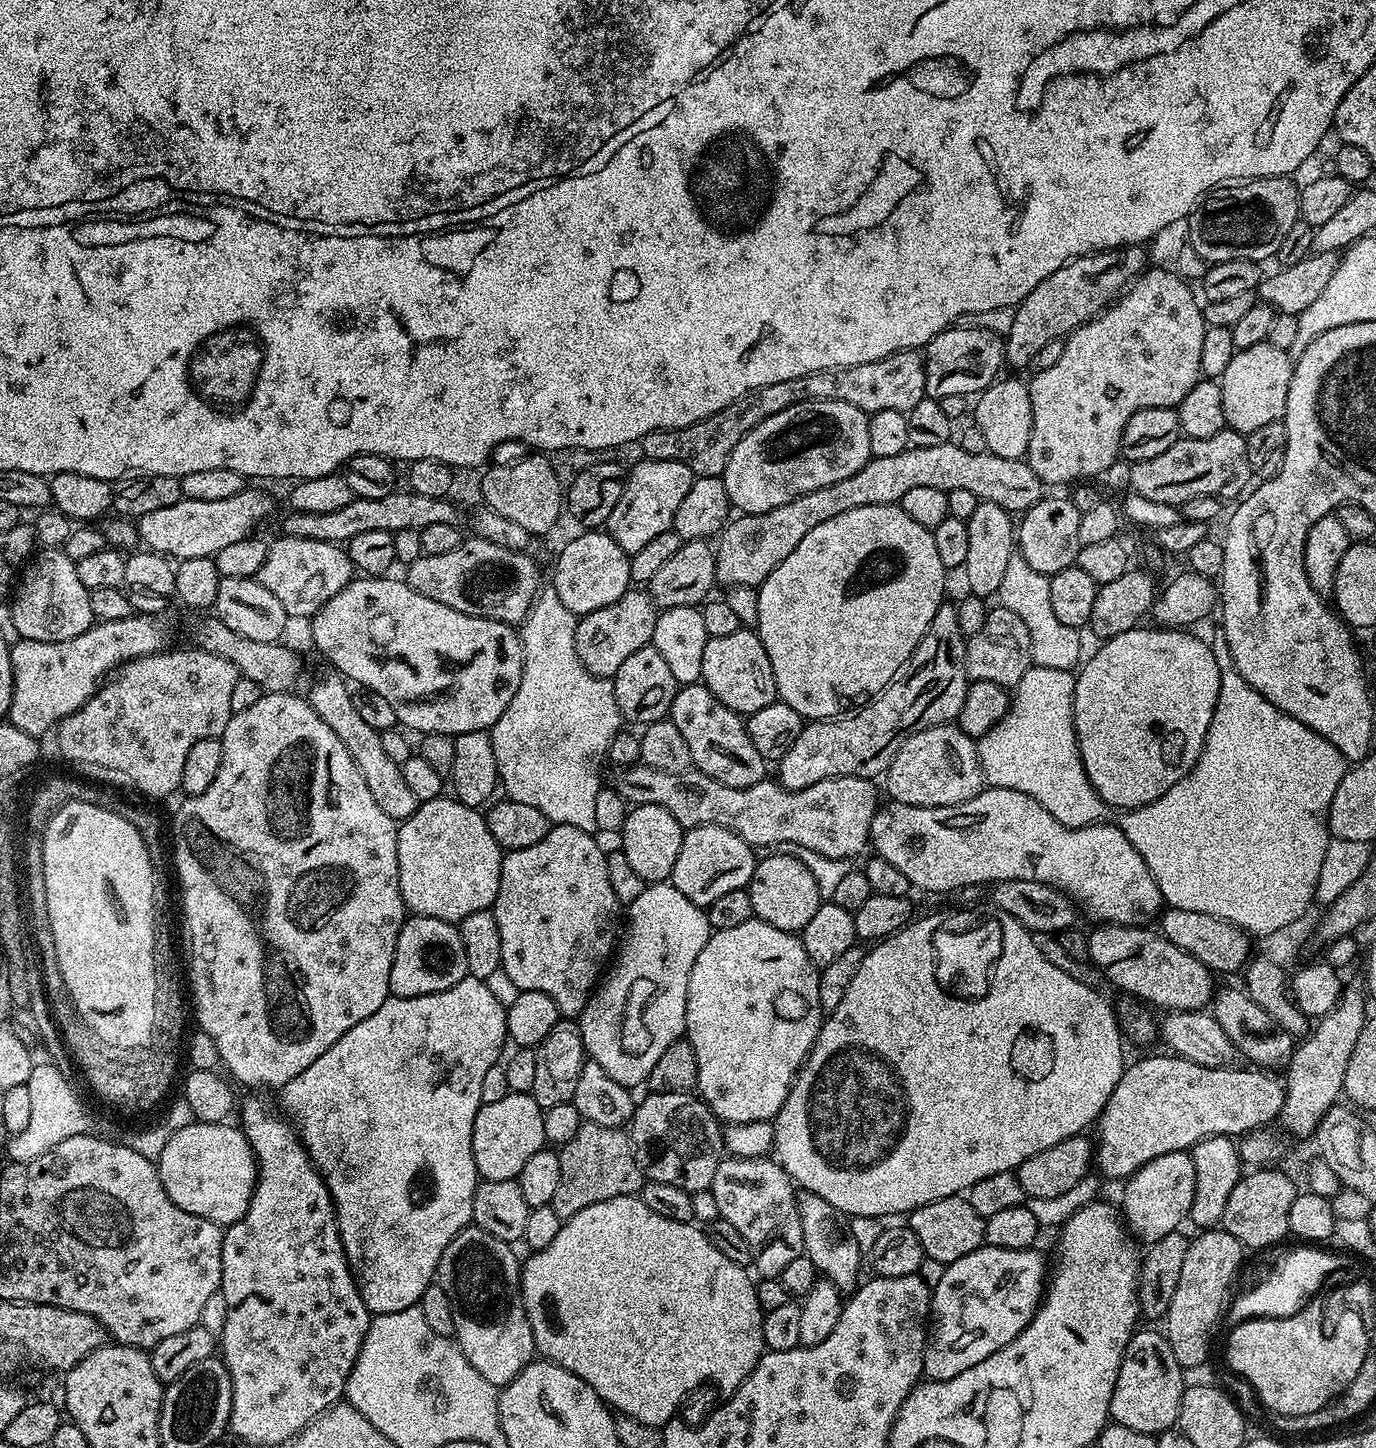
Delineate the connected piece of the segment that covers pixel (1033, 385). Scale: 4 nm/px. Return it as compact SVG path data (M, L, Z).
M1149 267L1141 272L1119 300L1109 304L1100 315L1074 329L1064 340L1062 358L1058 358L1058 362L1054 362L1054 366L1039 369L1035 373L1037 376L1028 384L1030 406L1034 414L1034 426L1030 434L1030 446L1028 447L1026 461L1046 486L1052 486L1052 484L1072 486L1077 482L1088 482L1096 478L1092 476L1103 477L1109 466L1120 456L1122 430L1126 430L1126 422L1130 422L1130 418L1134 414L1138 414L1138 410L1146 410L1150 406L1176 408L1182 402L1182 398L1186 398L1186 394L1190 394L1192 387L1202 379L1200 363L1202 362L1202 338L1206 325L1201 301L1198 296L1198 301L1196 301L1195 294L1188 289L1191 288L1189 281L1177 276L1175 271L1168 269L1167 272L1164 268L1151 268Z

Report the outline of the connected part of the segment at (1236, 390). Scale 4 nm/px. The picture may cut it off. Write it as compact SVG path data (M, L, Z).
M1267 342L1237 350L1234 358L1230 358L1230 366L1226 366L1224 375L1218 380L1225 425L1233 432L1247 434L1261 426L1283 421L1293 367L1293 357L1285 349Z

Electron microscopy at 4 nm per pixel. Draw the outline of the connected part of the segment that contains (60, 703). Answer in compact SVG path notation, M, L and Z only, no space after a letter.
M133 614L117 621L99 621L74 638L65 641L30 641L21 639L11 645L12 650L12 701L6 720L18 730L37 738L43 732L51 733L60 721L65 720L99 690L100 685L109 679L123 664L163 652L169 647L168 628L152 614Z

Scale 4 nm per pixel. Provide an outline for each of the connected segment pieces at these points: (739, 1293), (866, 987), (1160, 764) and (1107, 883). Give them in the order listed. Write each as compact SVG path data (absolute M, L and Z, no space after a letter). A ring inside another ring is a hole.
M639 1195L619 1196L618 1198L606 1198L606 1202L594 1202L594 1206L586 1206L586 1210L578 1210L578 1214L574 1214L566 1221L561 1223L557 1237L554 1242L550 1242L550 1246L533 1251L529 1260L523 1261L520 1269L520 1293L522 1294L522 1302L526 1306L526 1318L530 1322L530 1330L534 1334L534 1342L536 1343L537 1353L543 1359L552 1361L553 1364L562 1366L566 1370L570 1370L570 1374L574 1374L578 1378L582 1378L582 1382L586 1382L598 1394L598 1398L608 1405L609 1409L615 1410L620 1416L629 1416L632 1420L637 1420L643 1424L655 1424L663 1426L677 1415L676 1412L680 1408L680 1403L687 1398L688 1392L695 1390L699 1384L704 1384L709 1380L712 1384L717 1384L724 1391L724 1394L731 1394L738 1390L738 1386L742 1386L742 1382L754 1370L754 1366L760 1361L760 1357L764 1355L766 1349L764 1339L762 1338L762 1322L764 1321L765 1312L761 1310L758 1302L758 1294L753 1277L748 1277L745 1265L730 1262L730 1258L726 1258L726 1254L714 1250L714 1246L709 1242L707 1235L695 1223L689 1222L670 1222L670 1218L662 1218L662 1214L654 1214L654 1210L650 1210L650 1206L646 1206L646 1202L642 1202Z
M1000 912L1000 920L1004 920L1004 960L1000 960L996 988L992 988L992 996L988 996L984 1004L952 1004L952 1000L940 996L936 984L932 984L932 960L928 960L928 936L934 927L931 915L926 914L921 920L913 919L900 931L873 943L865 951L862 966L858 966L858 974L854 974L842 1002L838 1002L836 1009L823 1017L816 1044L797 1072L786 1102L774 1121L775 1159L803 1191L826 1198L830 1206L852 1218L887 1218L899 1212L911 1214L915 1208L935 1200L967 1193L974 1182L982 1182L982 1178L990 1178L990 1174L1013 1171L1026 1162L1026 1158L1042 1150L1050 1150L1050 1146L1066 1138L1081 1135L1088 1123L1091 1125L1099 1121L1100 1112L1110 1094L1114 1094L1114 1086L1118 1086L1126 1067L1124 1048L1120 1045L1122 1029L1113 1005L1108 1005L1104 1001L1107 999L1095 988L1078 982L1078 978L1070 978L1066 970L1058 970L1058 966L1046 962L1046 958L1042 958L1042 950L1038 950L1036 945L1037 937L1010 918L1010 914Z
M1141 626L1134 630L1126 630L1126 634L1118 634L1114 638L1103 641L1100 649L1092 657L1083 661L1082 667L1076 672L1076 685L1074 686L1074 726L1076 727L1076 741L1082 758L1082 766L1086 770L1086 778L1094 786L1094 790L1107 802L1109 809L1127 810L1146 806L1154 802L1154 798L1162 798L1174 782L1182 777L1196 765L1202 754L1202 746L1206 742L1206 734L1210 730L1210 718L1214 718L1214 706L1218 702L1218 686L1220 685L1220 671L1218 662L1212 653L1212 645L1207 639L1199 640L1188 630L1165 630L1159 626Z
M988 786L974 798L970 798L961 804L946 806L945 808L919 808L918 806L910 806L909 804L888 802L885 808L884 805L877 807L876 816L872 820L870 844L874 849L875 855L886 858L886 862L891 862L893 866L898 866L898 870L902 870L902 874L906 874L909 885L913 889L925 888L928 892L952 892L955 888L963 890L973 886L981 886L980 884L991 886L998 880L1042 882L1043 884L1051 884L1052 887L1059 888L1062 892L1067 892L1082 909L1083 915L1085 912L1086 915L1093 916L1096 922L1103 922L1105 924L1135 924L1137 926L1144 926L1149 923L1148 919L1152 915L1155 917L1162 908L1158 882L1154 882L1154 878L1150 874L1150 866L1146 866L1146 862L1142 862L1142 854L1138 854L1138 850L1134 850L1134 846L1130 846L1130 840L1126 838L1126 834L1122 834L1119 823L1101 822L1091 824L1085 828L1062 826L1062 822L1058 822L1058 818L1054 818L1050 814L1050 810L1038 806L1038 802L1034 802L1034 798L1030 798L1030 794L1022 794L1018 790L1006 790L1005 788Z

